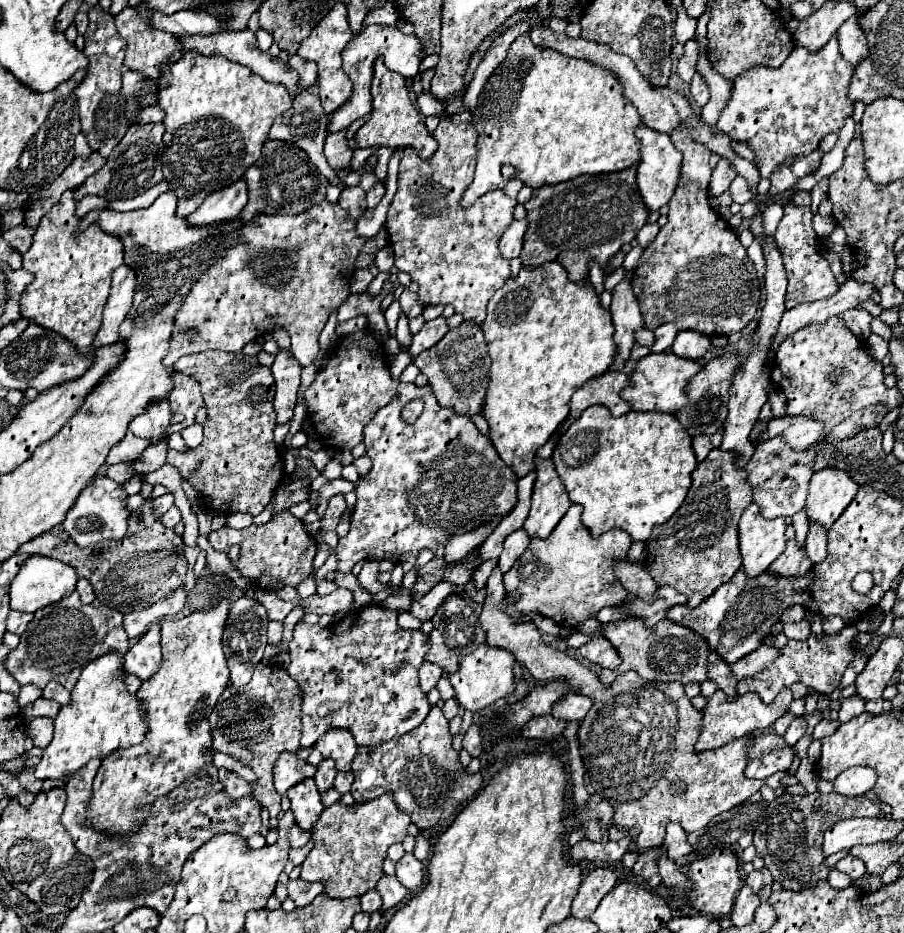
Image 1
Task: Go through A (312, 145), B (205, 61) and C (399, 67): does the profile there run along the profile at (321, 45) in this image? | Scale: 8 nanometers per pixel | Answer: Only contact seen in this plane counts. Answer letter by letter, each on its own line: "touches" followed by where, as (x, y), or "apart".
A: touches (322, 105)
B: apart
C: touches (346, 74)

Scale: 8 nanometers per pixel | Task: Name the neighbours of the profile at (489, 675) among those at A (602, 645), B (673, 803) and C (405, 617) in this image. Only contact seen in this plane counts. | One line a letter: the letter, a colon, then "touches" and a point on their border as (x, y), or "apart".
A: apart
B: touches (502, 648)
C: apart

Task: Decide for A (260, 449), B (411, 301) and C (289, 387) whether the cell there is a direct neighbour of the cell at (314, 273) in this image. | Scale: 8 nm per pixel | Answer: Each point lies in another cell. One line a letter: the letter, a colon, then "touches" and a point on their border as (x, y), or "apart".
A: touches (205, 350)
B: apart
C: touches (296, 358)

